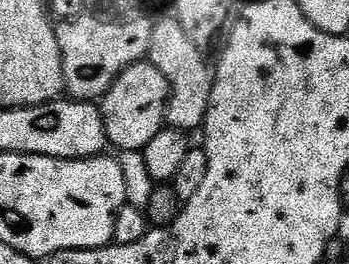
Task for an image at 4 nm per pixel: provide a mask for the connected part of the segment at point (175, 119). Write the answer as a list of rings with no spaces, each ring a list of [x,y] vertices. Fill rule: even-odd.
[[[167,16],[164,22],[156,21],[152,25],[149,61],[155,65],[157,72],[161,72],[161,76],[165,76],[171,89],[171,98],[167,102],[166,125],[172,130],[198,131],[209,108],[213,70],[208,59],[203,58],[201,52],[197,52],[193,40],[189,40],[185,28],[181,28],[181,24],[175,21],[174,17]]]

